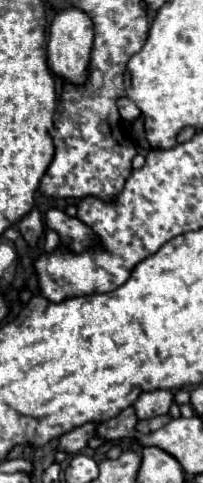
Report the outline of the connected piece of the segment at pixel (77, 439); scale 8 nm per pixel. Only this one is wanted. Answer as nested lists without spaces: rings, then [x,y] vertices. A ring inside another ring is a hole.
[[[87,422],[67,434],[61,436],[61,444],[59,448],[69,452],[69,454],[77,454],[79,450],[83,450],[87,446],[87,442],[97,434],[97,424],[95,422]]]

